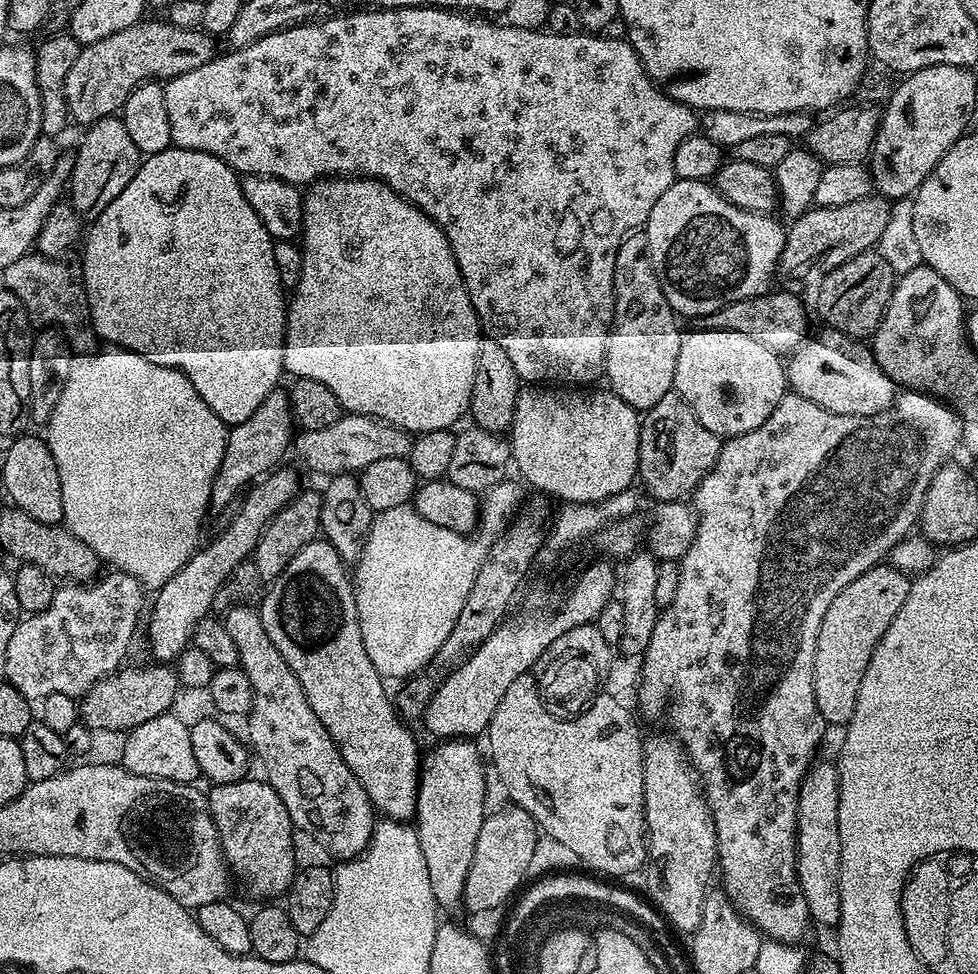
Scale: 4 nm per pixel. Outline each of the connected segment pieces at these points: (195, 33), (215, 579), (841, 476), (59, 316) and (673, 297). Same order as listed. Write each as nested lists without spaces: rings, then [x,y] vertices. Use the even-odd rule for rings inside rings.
[[[145,18],[139,24],[126,26],[126,30],[118,30],[118,34],[110,34],[110,38],[102,38],[102,42],[83,45],[74,66],[70,66],[70,74],[66,74],[64,83],[64,97],[69,117],[75,123],[77,120],[81,126],[87,126],[96,124],[107,116],[115,116],[123,109],[126,98],[130,98],[130,94],[139,84],[167,82],[174,76],[198,70],[198,66],[206,66],[206,62],[210,62],[218,54],[216,44],[218,44],[217,37],[200,28],[182,30],[164,18],[160,20]]]
[[[277,467],[255,486],[249,487],[243,495],[242,514],[230,526],[217,531],[208,545],[205,543],[197,547],[196,553],[184,563],[182,570],[178,570],[178,574],[174,574],[174,578],[170,578],[155,593],[156,601],[150,604],[152,617],[148,620],[155,661],[175,661],[180,651],[193,643],[197,624],[213,611],[212,603],[218,588],[230,580],[236,569],[251,557],[268,523],[301,491],[299,478],[284,467]]]
[[[904,390],[897,395],[893,404],[889,404],[886,410],[882,410],[878,414],[870,414],[869,416],[847,416],[846,414],[834,414],[830,410],[822,410],[822,406],[814,406],[814,402],[810,402],[806,398],[802,398],[797,392],[789,391],[781,396],[778,406],[774,406],[774,410],[770,414],[770,418],[766,418],[762,422],[762,426],[758,426],[754,430],[750,430],[750,434],[742,434],[725,439],[720,446],[718,454],[718,462],[714,462],[714,470],[710,474],[706,474],[706,478],[702,478],[702,482],[691,493],[690,507],[696,513],[696,537],[690,542],[690,546],[686,550],[686,554],[681,556],[678,563],[680,565],[680,573],[678,574],[678,590],[674,593],[674,602],[670,602],[670,606],[662,609],[658,622],[654,626],[654,634],[650,637],[650,646],[646,646],[640,664],[640,681],[636,684],[636,700],[640,703],[640,708],[646,715],[652,716],[655,712],[664,712],[664,716],[668,719],[671,731],[677,740],[684,746],[684,751],[688,754],[688,761],[692,763],[693,768],[702,777],[702,787],[704,797],[708,799],[708,808],[712,812],[712,821],[714,822],[714,830],[716,831],[716,859],[718,861],[719,875],[724,875],[724,885],[722,891],[725,896],[731,900],[732,905],[748,919],[749,924],[753,924],[769,941],[778,943],[799,945],[800,939],[807,934],[808,928],[813,927],[812,916],[806,910],[806,898],[802,898],[802,886],[798,882],[798,870],[796,869],[796,823],[798,822],[798,798],[800,797],[800,787],[806,778],[808,769],[812,767],[817,759],[816,751],[820,748],[820,743],[824,740],[824,731],[826,725],[822,714],[818,710],[818,702],[814,702],[814,646],[818,642],[818,626],[822,626],[822,618],[826,614],[826,610],[830,610],[830,602],[834,602],[834,598],[842,591],[850,582],[854,582],[854,578],[858,578],[866,570],[876,567],[891,553],[892,548],[899,540],[903,540],[917,527],[920,519],[920,511],[922,510],[922,502],[926,498],[926,490],[930,486],[930,482],[934,478],[934,474],[944,464],[949,463],[953,459],[952,456],[956,452],[956,447],[961,447],[960,439],[960,418],[955,411],[945,401],[927,393],[917,392],[915,390]]]
[[[29,254],[18,258],[18,262],[10,262],[10,266],[6,266],[2,274],[3,287],[22,301],[29,317],[37,325],[55,326],[59,329],[73,353],[95,352],[98,348],[98,337],[92,329],[84,270],[77,261],[75,264],[72,260],[64,259],[68,258],[43,254]]]
[[[675,180],[654,202],[650,218],[646,225],[648,253],[656,271],[662,294],[670,306],[681,317],[697,316],[703,318],[717,312],[730,302],[742,302],[742,298],[762,296],[769,291],[772,275],[777,275],[780,255],[784,249],[785,225],[772,220],[771,215],[763,212],[751,212],[734,206],[711,183],[703,180]]]

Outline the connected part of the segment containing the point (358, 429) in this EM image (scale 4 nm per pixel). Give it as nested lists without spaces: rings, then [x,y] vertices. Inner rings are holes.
[[[341,414],[333,425],[325,429],[301,431],[294,440],[294,452],[304,468],[312,472],[325,472],[331,478],[340,473],[359,473],[360,469],[379,462],[382,458],[405,458],[412,449],[413,437],[392,424],[372,416]]]

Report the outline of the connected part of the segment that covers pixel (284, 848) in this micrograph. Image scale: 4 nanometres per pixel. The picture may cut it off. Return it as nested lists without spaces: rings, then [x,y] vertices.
[[[245,778],[229,784],[212,784],[207,789],[208,809],[214,818],[214,826],[220,832],[220,849],[224,851],[224,859],[229,869],[248,879],[248,888],[256,896],[264,898],[280,898],[287,893],[292,879],[298,871],[294,854],[294,825],[282,798],[263,779]]]

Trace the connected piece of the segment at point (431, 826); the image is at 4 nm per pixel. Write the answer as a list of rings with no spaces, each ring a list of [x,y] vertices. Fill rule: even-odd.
[[[468,738],[445,740],[437,743],[437,748],[422,760],[414,827],[422,846],[422,858],[426,858],[426,870],[430,870],[430,890],[434,890],[434,898],[441,909],[459,909],[464,903],[466,874],[470,874],[474,845],[486,815],[486,760],[472,744],[475,743]]]

